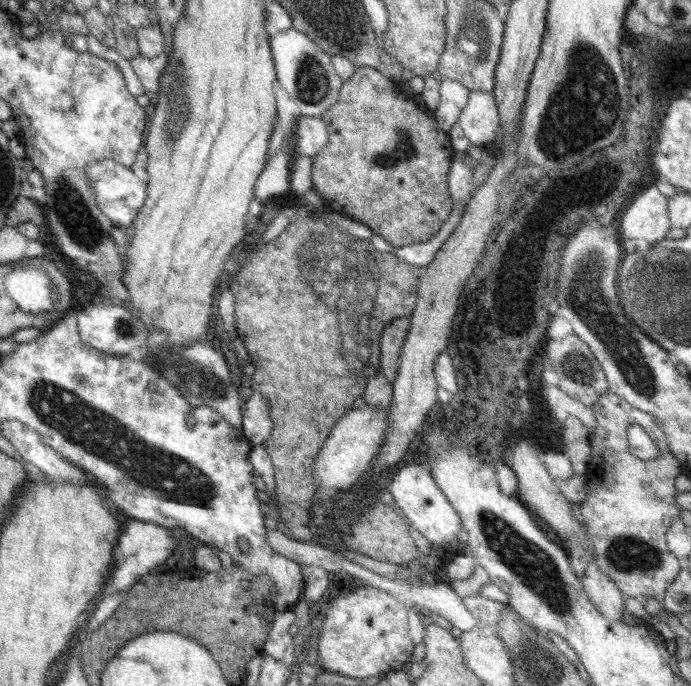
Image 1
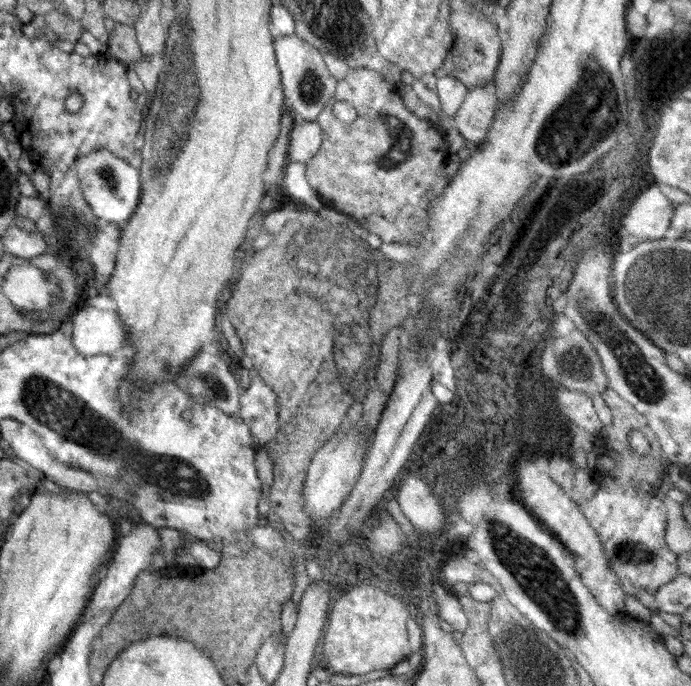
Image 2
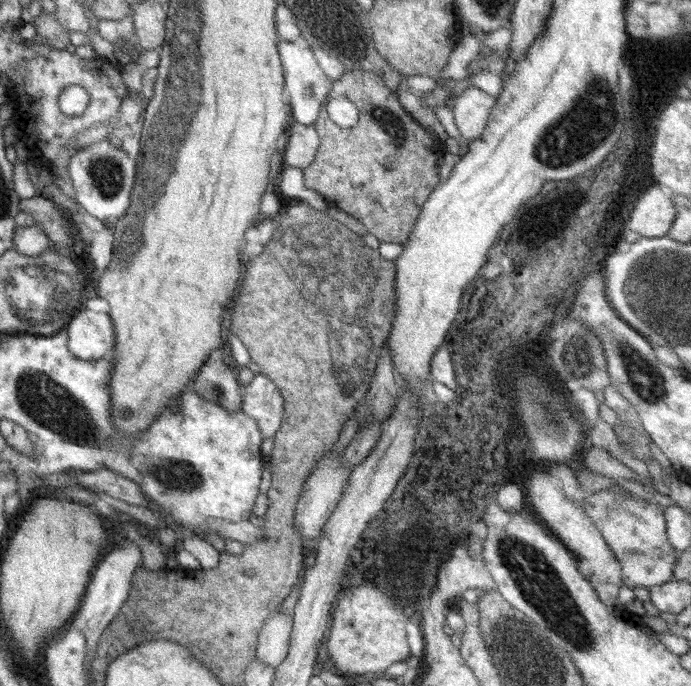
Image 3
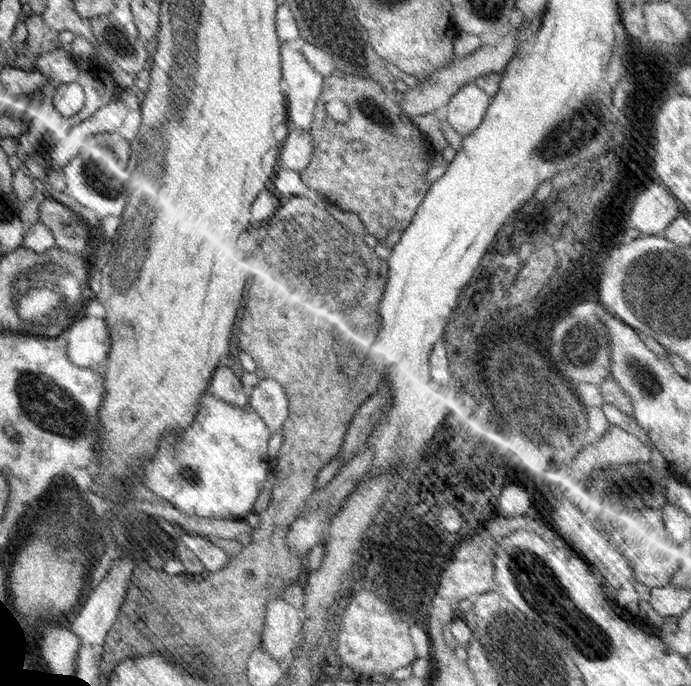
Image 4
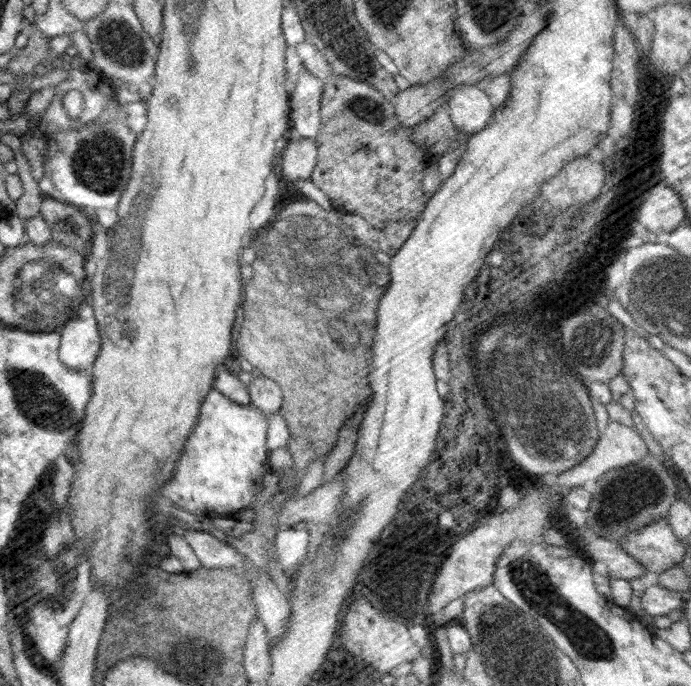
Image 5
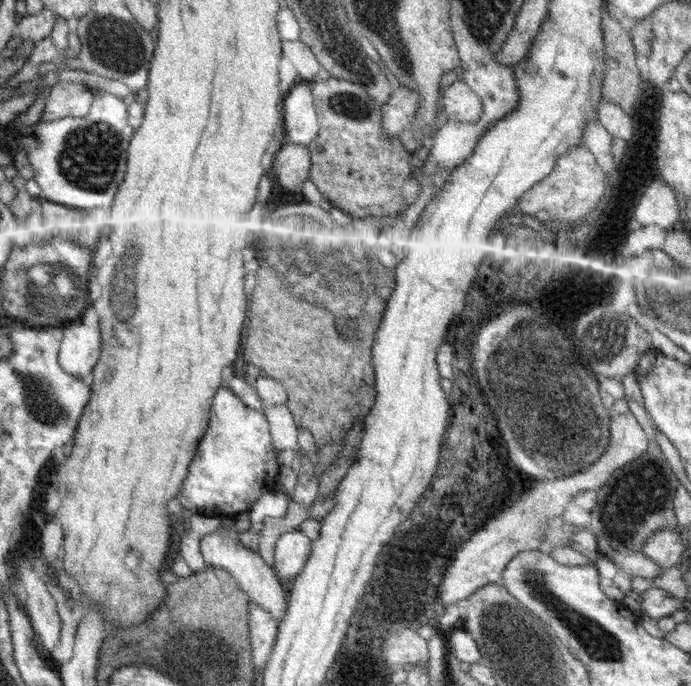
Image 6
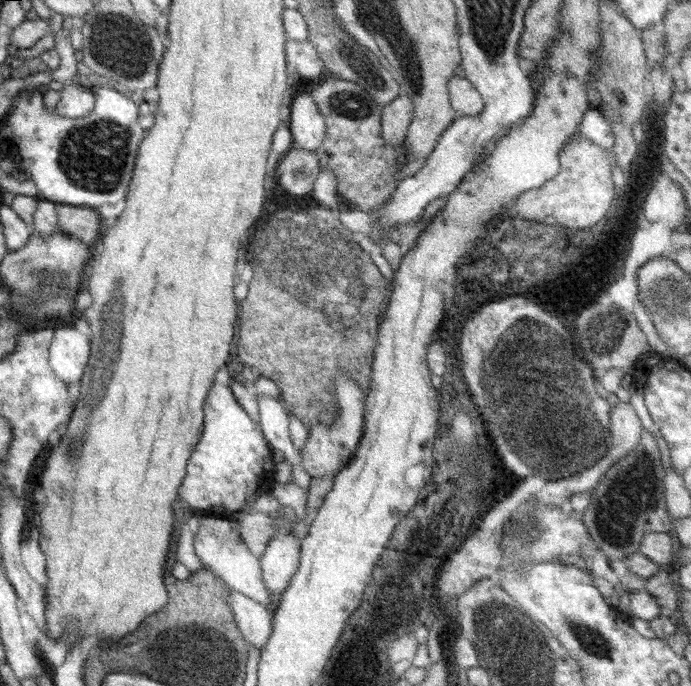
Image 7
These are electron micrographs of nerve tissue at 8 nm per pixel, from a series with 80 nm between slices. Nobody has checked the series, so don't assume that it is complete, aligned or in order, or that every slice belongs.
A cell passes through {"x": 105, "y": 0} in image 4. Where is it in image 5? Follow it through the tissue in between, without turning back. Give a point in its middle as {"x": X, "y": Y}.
{"x": 85, "y": 3}

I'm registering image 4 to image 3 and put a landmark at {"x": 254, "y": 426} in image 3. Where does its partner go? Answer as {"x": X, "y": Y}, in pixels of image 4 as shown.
{"x": 258, "y": 429}

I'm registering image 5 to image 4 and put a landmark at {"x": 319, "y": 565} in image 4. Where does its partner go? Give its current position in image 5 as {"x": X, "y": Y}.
{"x": 315, "y": 562}

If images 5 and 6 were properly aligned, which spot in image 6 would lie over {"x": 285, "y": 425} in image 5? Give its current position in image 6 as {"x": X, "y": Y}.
{"x": 291, "y": 425}

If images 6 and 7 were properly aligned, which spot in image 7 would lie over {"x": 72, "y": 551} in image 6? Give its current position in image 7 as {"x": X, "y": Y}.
{"x": 66, "y": 551}

